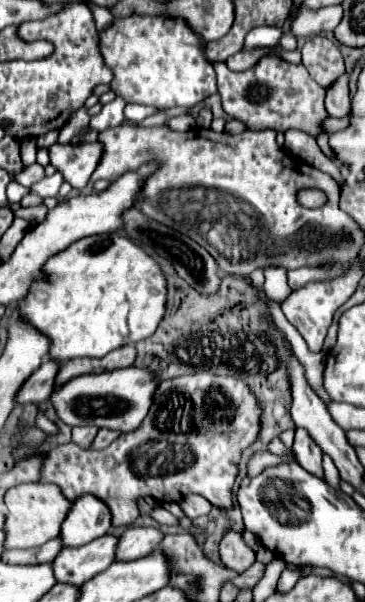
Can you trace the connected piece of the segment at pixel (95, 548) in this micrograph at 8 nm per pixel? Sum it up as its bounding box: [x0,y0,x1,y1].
[53,534,117,586]

